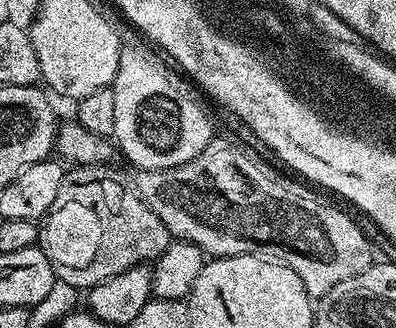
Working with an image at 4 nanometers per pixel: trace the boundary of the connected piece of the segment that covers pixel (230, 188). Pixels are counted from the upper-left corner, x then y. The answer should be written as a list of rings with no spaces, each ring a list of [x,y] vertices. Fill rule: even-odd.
[[[215,137],[201,149],[201,153],[197,153],[197,157],[193,157],[193,161],[185,161],[185,165],[160,171],[139,171],[133,186],[145,205],[161,217],[161,225],[169,229],[172,240],[197,245],[207,257],[224,259],[252,255],[285,265],[301,277],[301,285],[305,285],[312,297],[329,293],[333,285],[341,285],[341,281],[349,281],[349,277],[357,277],[357,273],[370,267],[373,256],[366,233],[341,208],[322,203],[306,182],[284,173],[270,158],[267,159],[262,159],[253,148],[243,143]]]

